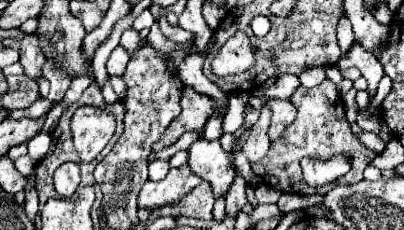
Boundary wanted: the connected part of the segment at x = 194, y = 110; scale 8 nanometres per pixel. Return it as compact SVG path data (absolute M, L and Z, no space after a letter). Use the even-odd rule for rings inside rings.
M185 87L181 95L181 109L181 115L175 121L171 121L171 125L163 133L163 139L155 143L155 153L163 147L173 145L185 131L203 131L203 125L211 115L211 99L197 93L193 87Z

